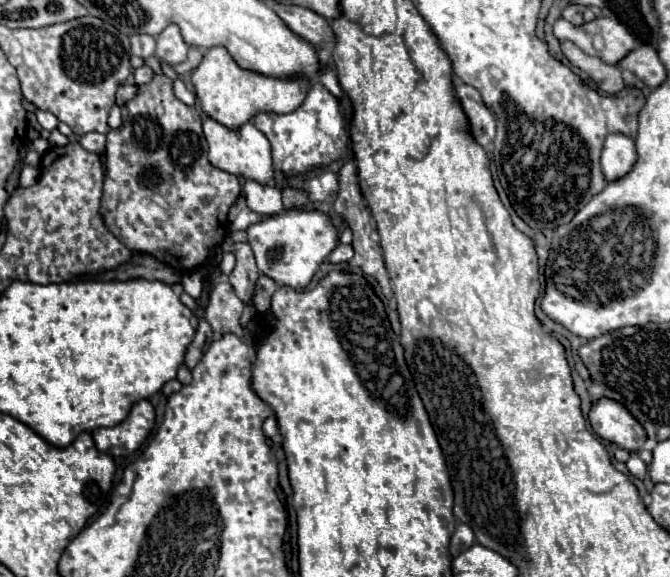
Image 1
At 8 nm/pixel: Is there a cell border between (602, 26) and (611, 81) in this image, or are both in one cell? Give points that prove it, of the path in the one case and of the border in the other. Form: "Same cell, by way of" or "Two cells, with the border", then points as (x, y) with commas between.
Two cells, with the border (561, 41), (574, 42), (586, 54), (598, 56), (598, 58), (605, 60), (608, 64), (618, 65)

